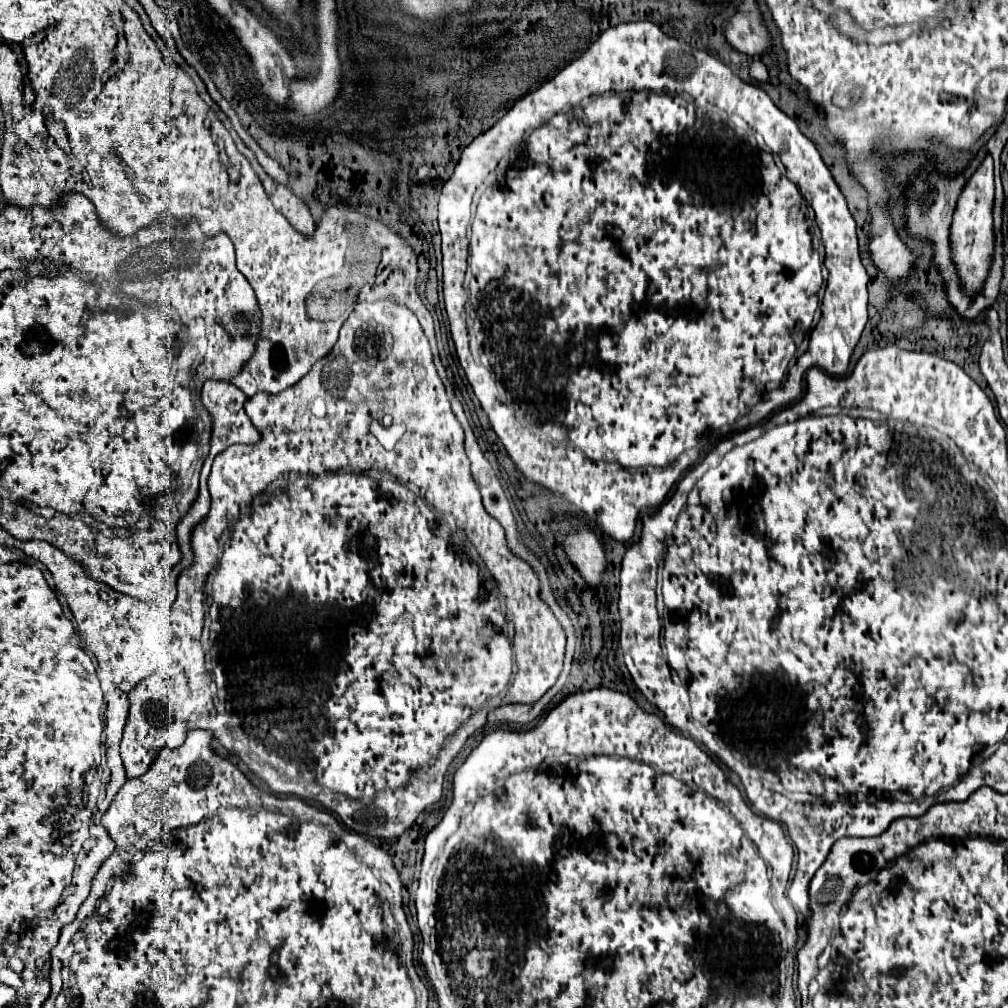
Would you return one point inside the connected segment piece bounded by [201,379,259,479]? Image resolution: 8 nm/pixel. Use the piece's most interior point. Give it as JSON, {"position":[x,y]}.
{"position":[224,401]}

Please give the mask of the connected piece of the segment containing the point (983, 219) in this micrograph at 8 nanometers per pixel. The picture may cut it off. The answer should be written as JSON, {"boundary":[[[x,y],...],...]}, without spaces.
{"boundary":[[[987,155],[983,165],[967,181],[967,185],[957,201],[957,209],[955,209],[953,225],[951,225],[953,261],[959,269],[959,275],[961,275],[961,281],[965,287],[981,287],[987,277],[987,269],[989,269],[989,261],[991,261],[991,253],[993,253],[993,217],[991,217],[993,191],[995,191],[993,161]]]}

